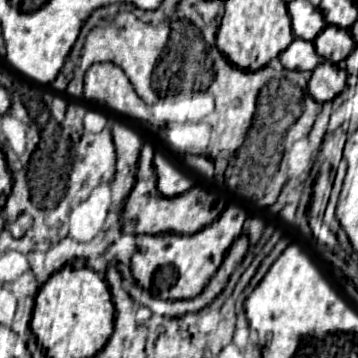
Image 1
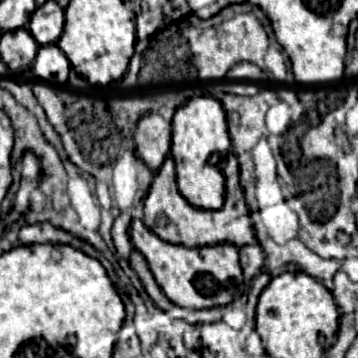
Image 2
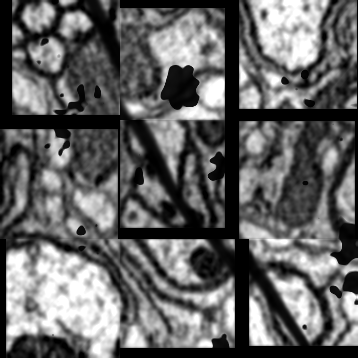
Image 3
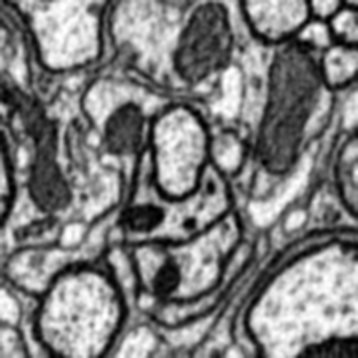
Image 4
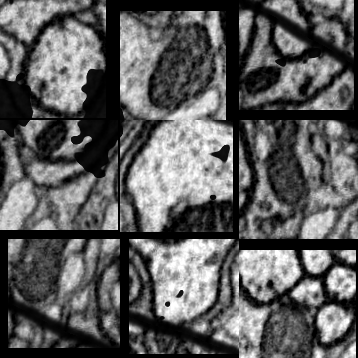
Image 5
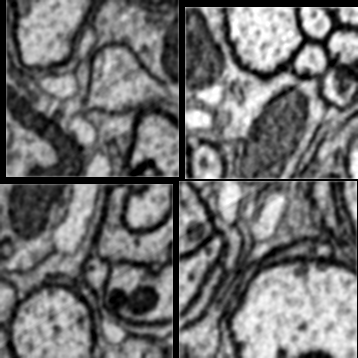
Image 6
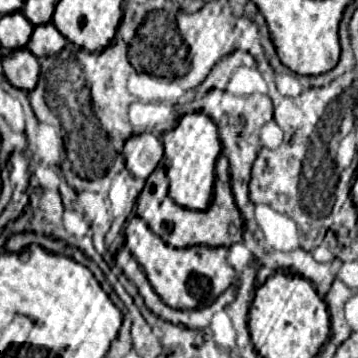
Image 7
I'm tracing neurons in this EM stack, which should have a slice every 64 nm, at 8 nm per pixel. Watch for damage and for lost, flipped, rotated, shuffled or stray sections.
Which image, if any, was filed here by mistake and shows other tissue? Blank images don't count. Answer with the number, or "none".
none

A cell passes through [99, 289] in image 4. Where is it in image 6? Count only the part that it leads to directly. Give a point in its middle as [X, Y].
[52, 332]

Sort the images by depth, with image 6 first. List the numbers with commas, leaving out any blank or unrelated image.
6, 2, 1, 7, 3, 5, 4

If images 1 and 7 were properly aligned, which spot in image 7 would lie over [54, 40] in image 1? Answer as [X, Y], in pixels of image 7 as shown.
[292, 26]

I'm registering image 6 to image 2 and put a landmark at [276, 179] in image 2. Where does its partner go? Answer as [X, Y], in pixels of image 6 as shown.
[75, 195]

